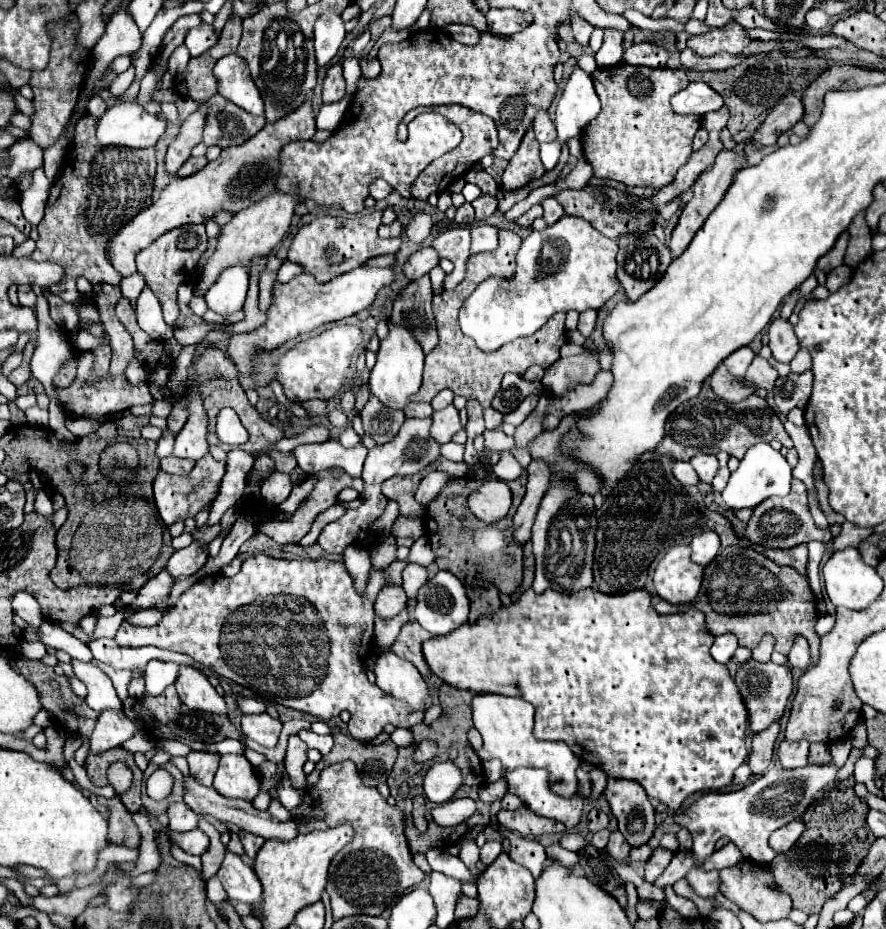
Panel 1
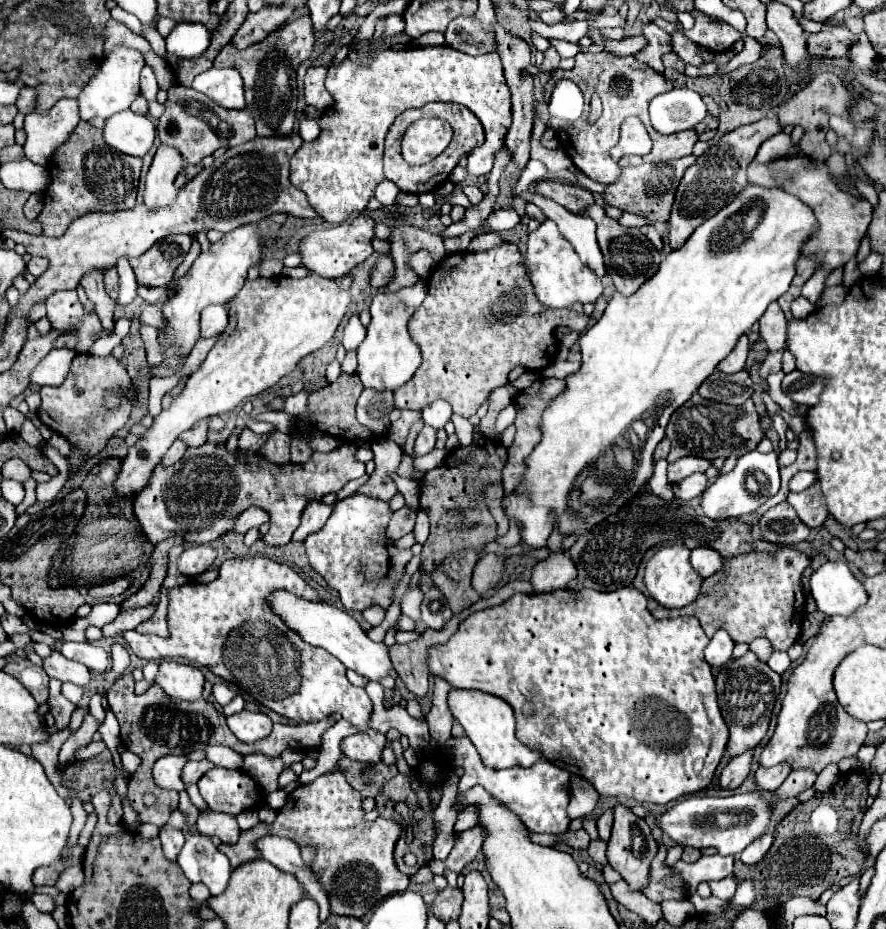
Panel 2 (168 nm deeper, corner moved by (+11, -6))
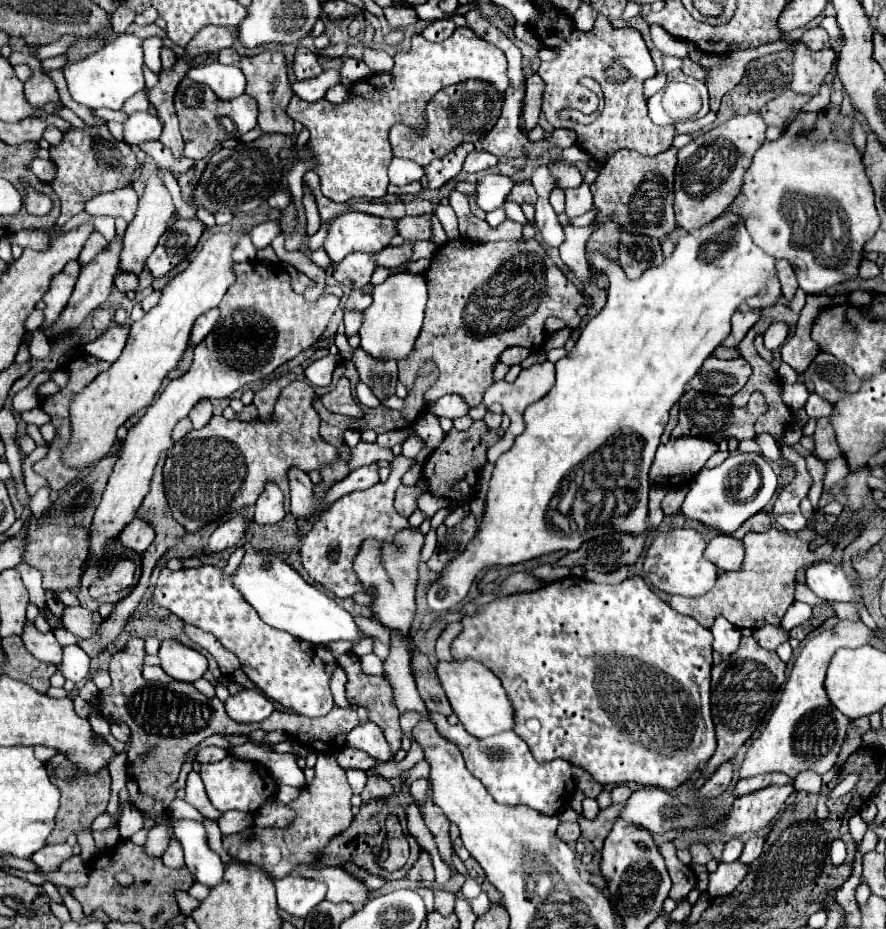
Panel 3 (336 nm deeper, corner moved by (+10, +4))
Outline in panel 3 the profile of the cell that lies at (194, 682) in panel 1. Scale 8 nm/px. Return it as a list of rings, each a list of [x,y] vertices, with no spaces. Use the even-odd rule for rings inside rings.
[[[163,640],[159,648],[161,668],[179,682],[195,682],[207,672],[207,658],[177,640]]]

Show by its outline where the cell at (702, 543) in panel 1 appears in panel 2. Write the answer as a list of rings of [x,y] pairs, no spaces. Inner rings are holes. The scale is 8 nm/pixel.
[[[700,546],[700,548],[692,550],[692,554],[690,554],[690,564],[692,564],[692,568],[694,568],[702,578],[706,578],[706,576],[714,574],[714,572],[722,566],[722,556],[720,556],[716,550],[712,550],[712,548]]]

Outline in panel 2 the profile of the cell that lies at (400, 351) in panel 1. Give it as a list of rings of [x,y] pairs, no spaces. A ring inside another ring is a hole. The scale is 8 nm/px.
[[[420,280],[412,288],[402,288],[400,292],[394,294],[376,294],[370,306],[372,322],[368,326],[366,340],[358,348],[358,376],[364,384],[364,388],[372,390],[390,390],[394,392],[396,388],[402,388],[416,372],[420,366],[420,350],[412,342],[408,334],[408,320],[416,312],[416,308],[422,304],[426,298],[426,284]]]

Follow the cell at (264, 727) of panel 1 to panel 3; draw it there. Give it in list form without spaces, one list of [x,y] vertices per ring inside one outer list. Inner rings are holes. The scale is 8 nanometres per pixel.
[[[243,688],[239,694],[229,696],[225,700],[225,708],[233,720],[243,724],[261,722],[275,710],[273,702],[265,698],[265,694],[257,690],[249,690],[249,688]]]

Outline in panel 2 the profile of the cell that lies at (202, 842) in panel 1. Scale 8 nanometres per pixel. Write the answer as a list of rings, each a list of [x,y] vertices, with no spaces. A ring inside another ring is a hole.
[[[190,834],[178,856],[178,864],[190,882],[202,882],[212,896],[228,888],[232,866],[208,836]]]

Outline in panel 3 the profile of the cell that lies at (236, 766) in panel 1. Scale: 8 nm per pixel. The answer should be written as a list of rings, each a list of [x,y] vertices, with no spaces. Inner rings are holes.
[[[227,754],[221,762],[211,762],[211,764],[201,764],[199,770],[207,796],[211,804],[219,812],[227,810],[241,810],[241,812],[257,812],[267,800],[275,798],[277,794],[277,782],[271,778],[269,770],[265,766],[257,766],[255,762],[245,762],[239,760],[231,754]]]

